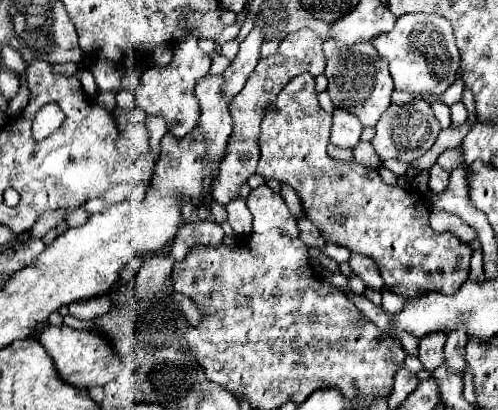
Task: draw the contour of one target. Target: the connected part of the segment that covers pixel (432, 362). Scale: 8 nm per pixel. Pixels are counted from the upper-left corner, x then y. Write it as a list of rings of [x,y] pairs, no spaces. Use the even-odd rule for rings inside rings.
[[[442,331],[424,335],[420,339],[418,359],[422,361],[426,371],[434,371],[438,367],[438,363],[444,363],[444,351],[442,351],[444,343],[446,343],[446,335]]]

